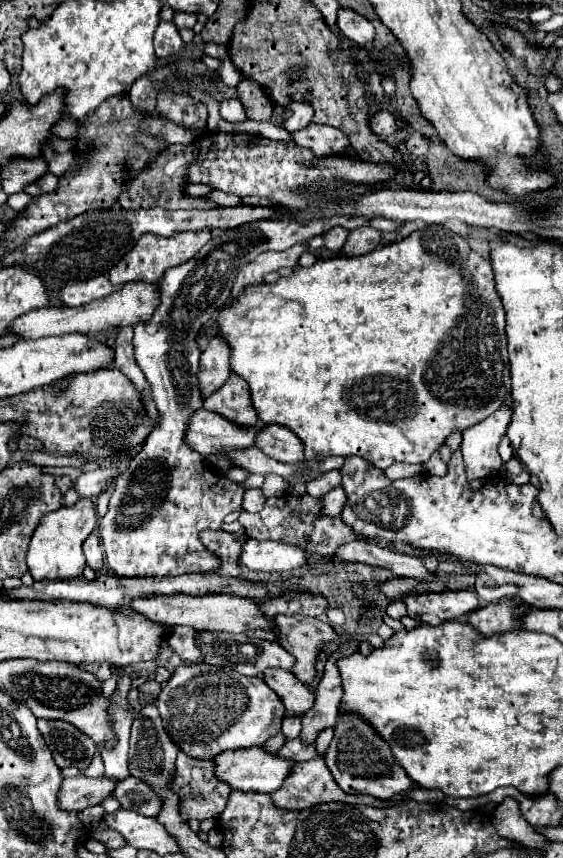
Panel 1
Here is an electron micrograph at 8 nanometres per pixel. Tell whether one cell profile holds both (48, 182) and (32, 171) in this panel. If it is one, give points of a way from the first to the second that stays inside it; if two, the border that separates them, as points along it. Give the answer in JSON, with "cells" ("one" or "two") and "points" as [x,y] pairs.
{"cells":"two","points":[[26,191],[27,186],[30,186],[31,184],[36,184],[48,171]]}

